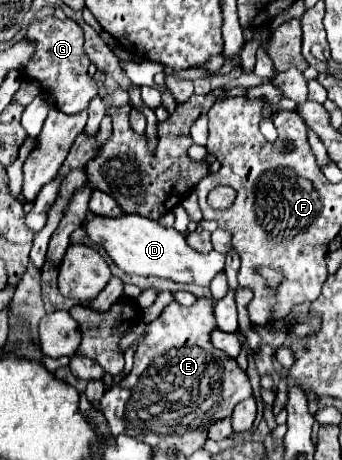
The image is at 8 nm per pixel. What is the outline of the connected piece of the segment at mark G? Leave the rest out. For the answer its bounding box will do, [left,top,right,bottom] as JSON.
[21,17,97,115]

